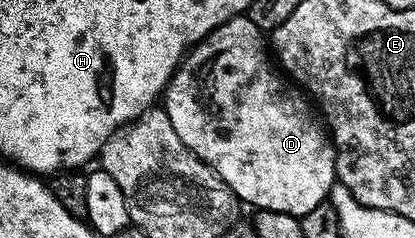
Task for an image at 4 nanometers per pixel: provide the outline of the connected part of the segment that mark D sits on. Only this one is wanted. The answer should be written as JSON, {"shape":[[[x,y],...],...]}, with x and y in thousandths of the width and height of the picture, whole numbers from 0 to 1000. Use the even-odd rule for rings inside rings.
{"shape":[[[573,67],[547,84],[535,109],[511,126],[489,172],[475,181],[439,244],[436,273],[417,298],[417,332],[398,366],[393,454],[402,471],[422,555],[431,555],[431,588],[441,588],[441,605],[451,605],[451,622],[460,622],[460,639],[470,639],[480,664],[489,668],[561,794],[564,819],[583,853],[602,849],[619,882],[660,882],[725,920],[733,899],[749,891],[749,874],[769,874],[769,857],[790,836],[793,798],[812,744],[812,668],[798,567],[778,525],[776,500],[759,475],[747,416],[694,324],[682,319],[680,298],[663,273],[651,197],[643,189],[641,147],[624,118],[614,118],[614,101],[605,101],[598,67]]]}

